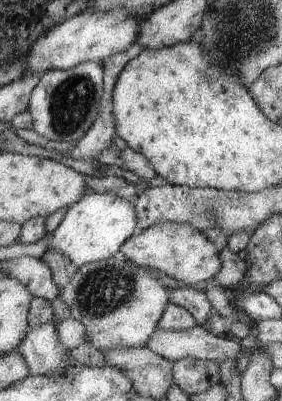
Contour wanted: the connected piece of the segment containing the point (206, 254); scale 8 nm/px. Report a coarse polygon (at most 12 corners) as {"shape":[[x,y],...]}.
{"shape":[[159,222],[119,251],[187,286],[223,266],[191,224]]}

